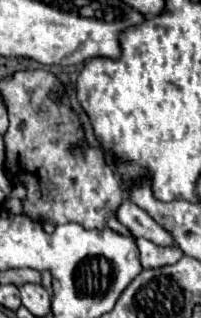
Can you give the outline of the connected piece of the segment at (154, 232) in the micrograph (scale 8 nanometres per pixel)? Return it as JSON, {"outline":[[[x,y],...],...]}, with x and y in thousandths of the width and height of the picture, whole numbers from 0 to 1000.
{"outline":[[[642,623],[612,629],[612,642],[582,660],[582,692],[652,723],[662,742],[682,748],[731,748],[771,761],[781,774],[871,774],[861,742],[841,723],[791,711],[711,654],[662,642]]]}

